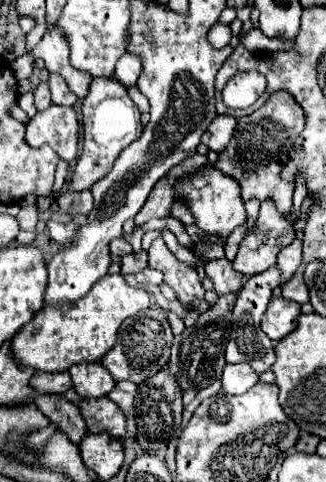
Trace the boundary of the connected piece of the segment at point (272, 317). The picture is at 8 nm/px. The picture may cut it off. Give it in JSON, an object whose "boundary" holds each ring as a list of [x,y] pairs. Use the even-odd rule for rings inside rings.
{"boundary":[[[273,296],[265,314],[263,314],[263,318],[261,318],[261,330],[273,342],[279,342],[289,332],[295,330],[299,314],[301,314],[301,310],[299,310],[297,302],[289,302],[285,298],[275,298]]]}

